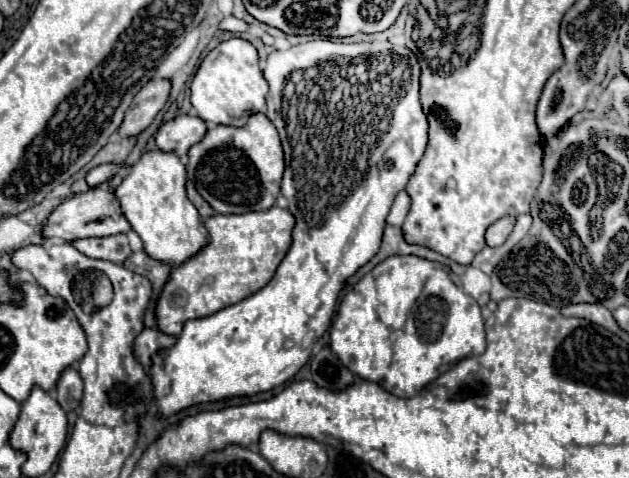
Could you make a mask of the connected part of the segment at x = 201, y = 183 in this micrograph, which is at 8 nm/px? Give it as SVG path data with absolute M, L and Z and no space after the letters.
M251 114L243 128L211 126L205 138L191 146L187 164L189 180L217 214L269 210L279 194L283 170L285 162L279 134L263 114Z

